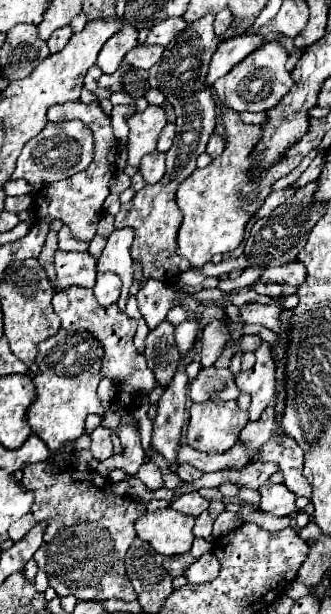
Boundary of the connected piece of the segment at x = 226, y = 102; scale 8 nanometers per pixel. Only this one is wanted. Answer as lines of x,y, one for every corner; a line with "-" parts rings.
275,40
263,42
245,60
241,60
239,66
233,66
231,72
227,72
223,78
219,78
213,84
217,98
221,100
223,106
229,106
237,112
243,112
243,110
265,112
265,110
269,110
293,86
291,74
285,70
285,62
287,62
287,52
279,42
275,42

